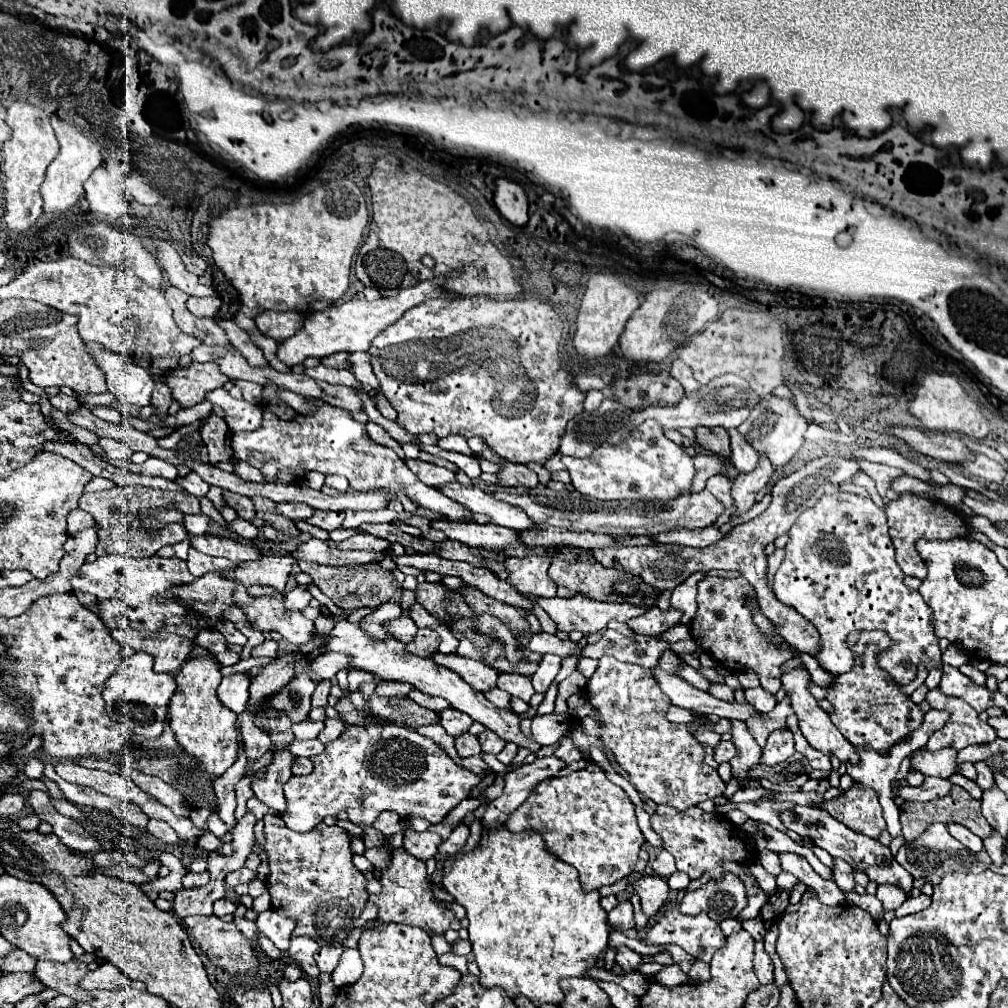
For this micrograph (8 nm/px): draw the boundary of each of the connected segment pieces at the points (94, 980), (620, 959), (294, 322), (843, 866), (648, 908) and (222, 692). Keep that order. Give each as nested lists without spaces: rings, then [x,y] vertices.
[[[111,963],[99,965],[95,971],[89,971],[81,981],[83,989],[125,989],[129,987],[129,977]]]
[[[621,945],[621,947],[617,947],[615,961],[617,961],[617,963],[623,967],[623,971],[625,971],[625,973],[629,973],[629,971],[633,971],[633,969],[635,969],[639,963],[643,963],[643,957],[641,957],[639,953],[631,951],[629,947]]]
[[[263,311],[261,315],[255,317],[257,329],[275,341],[285,341],[293,337],[297,329],[301,329],[303,321],[305,321],[305,315],[297,311],[285,311],[285,313]]]
[[[833,859],[833,877],[835,877],[835,883],[843,889],[843,891],[853,891],[855,887],[855,881],[853,881],[853,867],[843,861],[843,859]]]
[[[645,875],[645,877],[647,879],[637,879],[633,883],[633,889],[641,897],[643,913],[647,917],[653,917],[653,915],[657,915],[657,911],[667,901],[669,885],[665,879],[659,879],[659,875]]]
[[[247,671],[223,677],[223,681],[217,689],[219,701],[225,707],[229,707],[231,711],[243,713],[247,707],[247,701],[249,701],[249,683],[251,683],[251,679],[249,679]]]

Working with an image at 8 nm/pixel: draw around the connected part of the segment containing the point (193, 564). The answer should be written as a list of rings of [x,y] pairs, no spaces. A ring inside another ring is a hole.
[[[193,547],[189,549],[189,559],[187,559],[187,567],[189,573],[195,577],[201,577],[209,571],[229,571],[229,567],[235,567],[235,563],[229,563],[227,559],[217,559],[217,557],[209,557],[205,553],[195,551]]]

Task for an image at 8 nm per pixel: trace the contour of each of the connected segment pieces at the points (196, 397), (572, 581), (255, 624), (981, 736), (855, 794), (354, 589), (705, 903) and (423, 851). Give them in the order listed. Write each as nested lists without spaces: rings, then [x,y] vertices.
[[[193,363],[185,369],[173,369],[169,375],[165,375],[165,381],[169,383],[173,391],[173,399],[181,403],[181,407],[193,407],[199,401],[205,399],[205,393],[223,387],[225,381],[229,381],[227,375],[223,375],[217,367],[217,363]]]
[[[555,547],[561,549],[561,553],[551,555],[551,567],[549,567],[549,577],[557,583],[557,597],[573,597],[577,593],[597,599],[597,601],[613,601],[613,603],[645,603],[645,605],[655,605],[657,599],[657,589],[649,587],[641,577],[617,571],[617,569],[607,569],[601,563],[597,563],[589,551],[577,549],[577,547]]]
[[[283,595],[253,597],[253,603],[239,605],[253,629],[267,633],[277,631],[285,641],[293,645],[305,645],[315,637],[313,621],[305,619],[301,611],[287,609],[283,605]]]
[[[931,689],[927,693],[927,701],[933,709],[949,709],[951,711],[951,721],[949,727],[943,727],[941,731],[933,733],[929,743],[925,745],[927,751],[937,751],[945,747],[953,747],[961,751],[963,747],[969,745],[979,745],[979,743],[991,743],[995,741],[995,731],[989,727],[989,723],[981,721],[977,717],[977,711],[967,705],[965,701],[957,697],[947,697],[939,689]]]
[[[861,783],[853,785],[851,789],[843,791],[841,797],[825,801],[821,805],[825,811],[829,811],[839,821],[847,821],[849,829],[861,831],[867,837],[879,837],[879,833],[885,829],[885,819],[881,813],[881,805],[877,799],[877,793]]]
[[[301,563],[301,569],[311,575],[313,583],[335,601],[337,607],[345,611],[355,611],[359,607],[379,607],[387,599],[399,601],[401,599],[401,589],[391,583],[391,573],[385,571],[379,563],[369,563],[369,565],[351,565],[351,567],[327,567],[327,565],[317,565],[317,563]]]
[[[725,873],[721,879],[711,879],[707,885],[695,891],[687,891],[681,901],[681,911],[685,915],[697,915],[705,911],[713,921],[737,917],[745,907],[745,885],[733,873]]]
[[[405,831],[405,839],[403,839],[403,847],[409,855],[427,861],[429,857],[437,855],[437,845],[443,839],[431,831],[425,833],[417,833],[417,831]]]

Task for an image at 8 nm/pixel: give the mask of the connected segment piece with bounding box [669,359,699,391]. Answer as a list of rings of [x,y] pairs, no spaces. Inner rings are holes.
[[[675,359],[673,363],[671,363],[671,375],[683,385],[683,389],[685,391],[695,391],[697,387],[699,387],[699,383],[695,381],[695,377],[691,375],[691,369],[681,361],[681,359]]]

